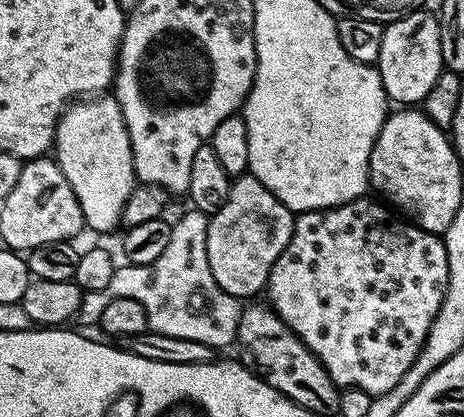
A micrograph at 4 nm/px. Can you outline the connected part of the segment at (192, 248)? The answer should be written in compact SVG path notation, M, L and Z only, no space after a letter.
M187 211L174 221L170 231L170 243L158 259L149 265L121 264L114 271L114 279L110 286L114 299L138 299L142 307L146 307L148 328L153 333L174 335L174 339L195 339L198 343L206 343L213 349L223 350L223 345L237 340L236 332L240 326L241 302L231 297L218 283L214 283L214 275L210 271L210 259L206 255L206 235L208 234L209 214Z

